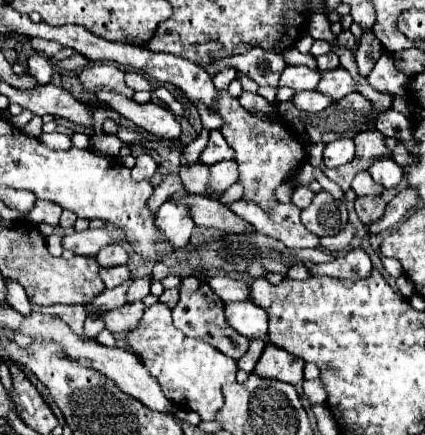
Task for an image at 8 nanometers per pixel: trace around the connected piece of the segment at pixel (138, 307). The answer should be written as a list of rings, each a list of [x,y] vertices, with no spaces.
[[[132,302],[132,304],[124,304],[122,308],[116,308],[108,314],[102,314],[100,318],[104,320],[106,328],[112,334],[122,334],[122,332],[128,332],[128,330],[136,328],[140,324],[142,314],[144,314],[144,304],[142,302]]]

